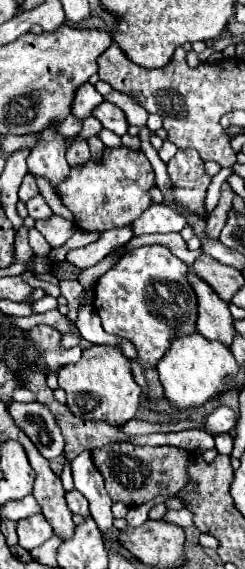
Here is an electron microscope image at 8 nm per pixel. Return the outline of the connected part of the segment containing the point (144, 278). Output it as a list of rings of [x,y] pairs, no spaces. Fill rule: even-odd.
[[[148,245],[126,253],[116,267],[96,281],[94,307],[106,333],[128,339],[138,353],[138,363],[154,367],[168,351],[174,337],[196,331],[196,295],[186,281],[188,267],[164,245]]]

